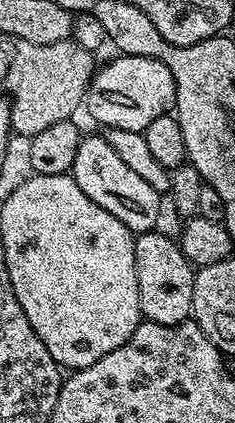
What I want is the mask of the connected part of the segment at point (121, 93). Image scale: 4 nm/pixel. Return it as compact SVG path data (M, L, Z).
M115 54L111 63L106 63L95 70L90 79L90 86L86 89L84 111L87 111L96 122L102 123L103 128L115 127L116 129L132 129L145 132L156 117L167 114L173 108L176 97L176 85L172 81L172 73L168 65L164 65L160 58L152 56L136 56Z

